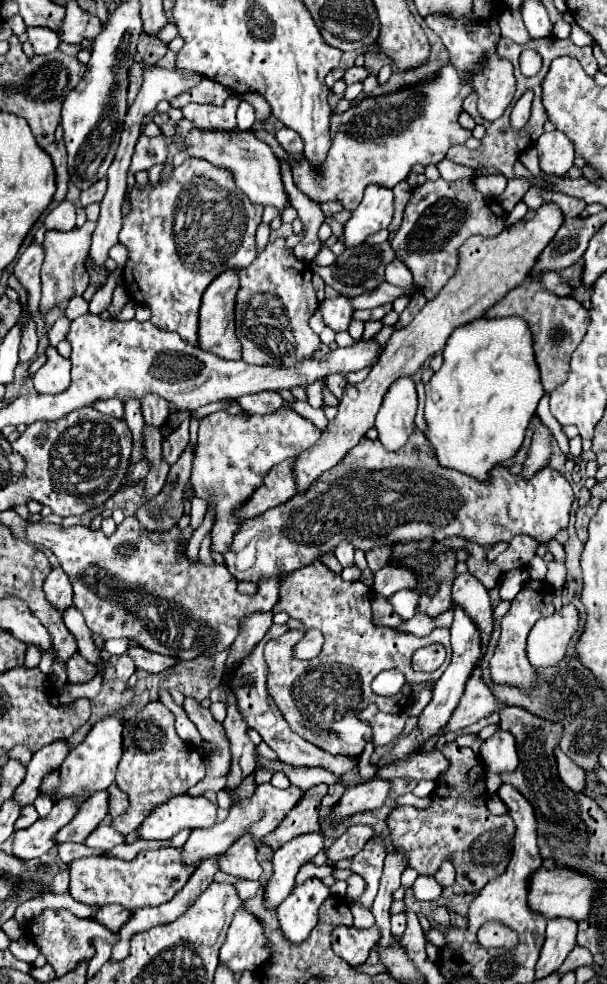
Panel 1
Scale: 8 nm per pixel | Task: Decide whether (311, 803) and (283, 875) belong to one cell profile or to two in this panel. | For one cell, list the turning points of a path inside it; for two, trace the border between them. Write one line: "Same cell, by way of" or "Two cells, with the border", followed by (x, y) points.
Two cells, with the border (275, 852), (280, 847), (282, 847), (284, 843), (287, 843), (288, 841), (295, 839), (298, 835), (313, 833), (314, 831), (321, 830)

